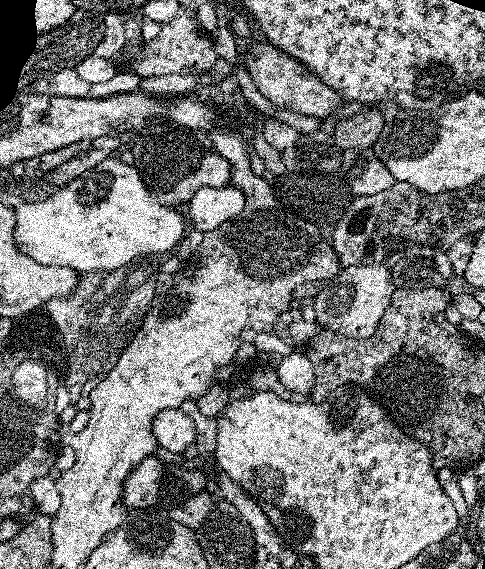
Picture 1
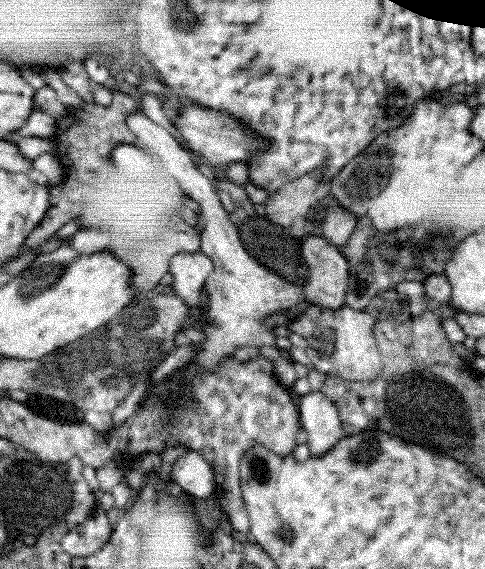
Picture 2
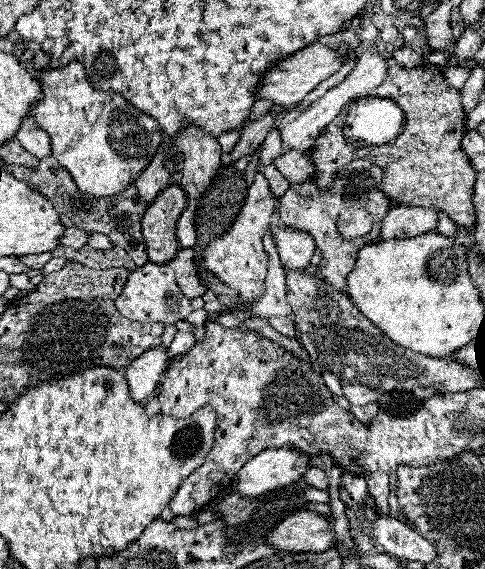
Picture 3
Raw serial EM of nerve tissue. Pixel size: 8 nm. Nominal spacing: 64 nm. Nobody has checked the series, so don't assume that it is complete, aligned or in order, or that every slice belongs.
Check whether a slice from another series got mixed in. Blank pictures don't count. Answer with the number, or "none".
none

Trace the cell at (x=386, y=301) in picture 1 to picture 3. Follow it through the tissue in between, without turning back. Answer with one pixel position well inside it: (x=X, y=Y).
(x=152, y=296)

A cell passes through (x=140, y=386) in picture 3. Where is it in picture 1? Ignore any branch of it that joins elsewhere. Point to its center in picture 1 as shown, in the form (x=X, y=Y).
(x=295, y=373)

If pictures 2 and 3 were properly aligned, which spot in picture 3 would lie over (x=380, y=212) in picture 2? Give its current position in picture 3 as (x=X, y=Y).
(x=114, y=169)

